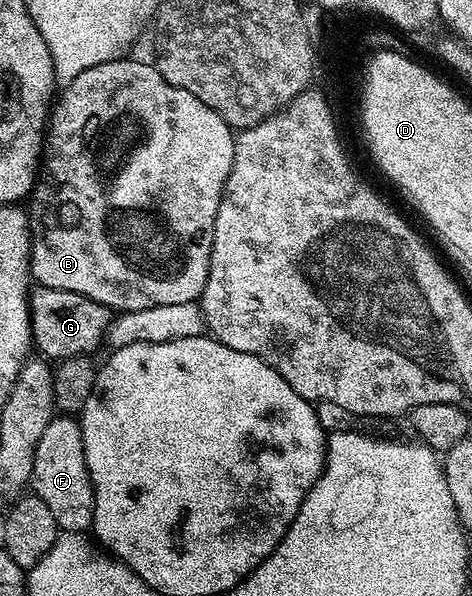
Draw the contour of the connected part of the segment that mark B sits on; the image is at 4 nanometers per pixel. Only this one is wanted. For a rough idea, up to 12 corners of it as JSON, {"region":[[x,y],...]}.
{"region":[[151,61],[78,72],[35,285],[196,302],[232,127]]}

